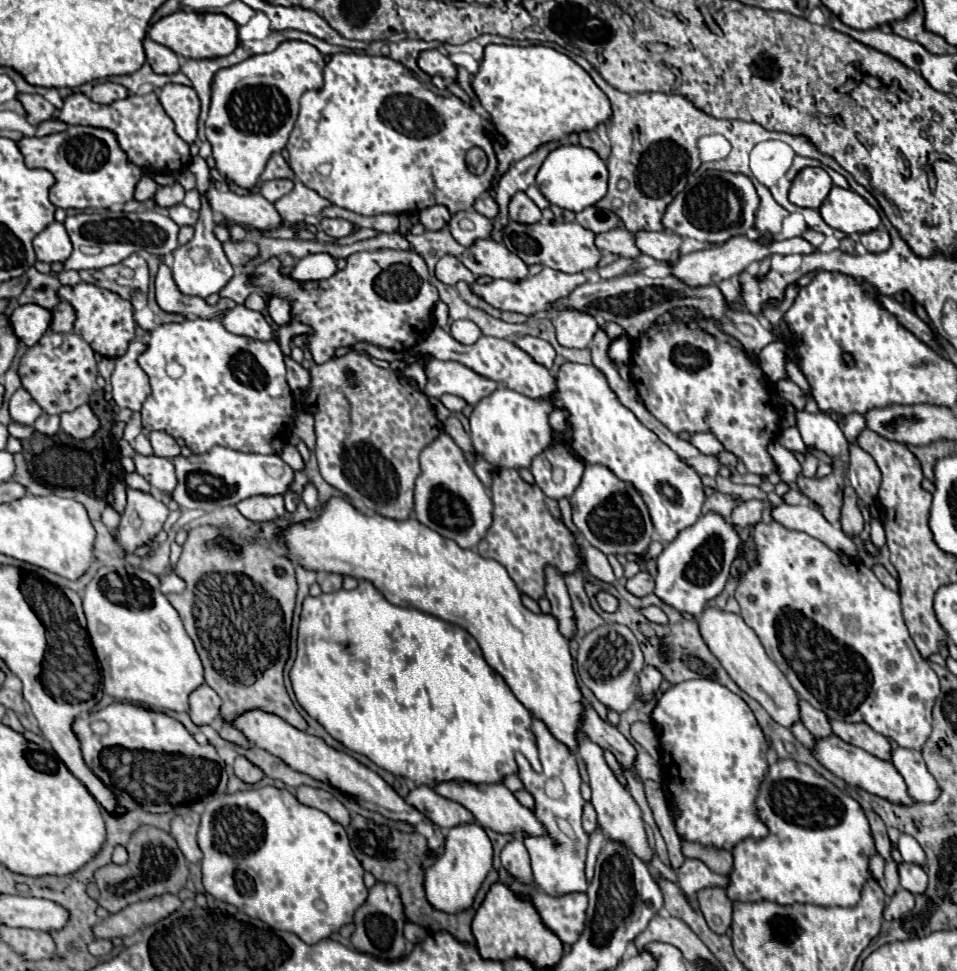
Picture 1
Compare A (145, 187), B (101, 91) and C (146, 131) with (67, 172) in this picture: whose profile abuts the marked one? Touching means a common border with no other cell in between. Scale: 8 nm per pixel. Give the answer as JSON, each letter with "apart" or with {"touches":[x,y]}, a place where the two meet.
{"A":{"touches":[136,185]},"B":"apart","C":{"touches":[116,138]}}

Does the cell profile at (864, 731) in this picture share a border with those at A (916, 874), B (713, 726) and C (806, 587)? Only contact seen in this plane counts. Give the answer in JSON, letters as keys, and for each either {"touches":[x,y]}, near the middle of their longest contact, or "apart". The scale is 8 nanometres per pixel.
{"A":"apart","B":"apart","C":{"touches":[865,723]}}

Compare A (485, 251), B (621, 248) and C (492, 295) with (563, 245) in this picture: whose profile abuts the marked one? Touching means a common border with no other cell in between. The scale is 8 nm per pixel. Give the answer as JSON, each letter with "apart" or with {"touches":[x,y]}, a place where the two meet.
{"A":{"touches":[515,254]},"B":{"touches":[596,245]},"C":{"touches":[563,271]}}

